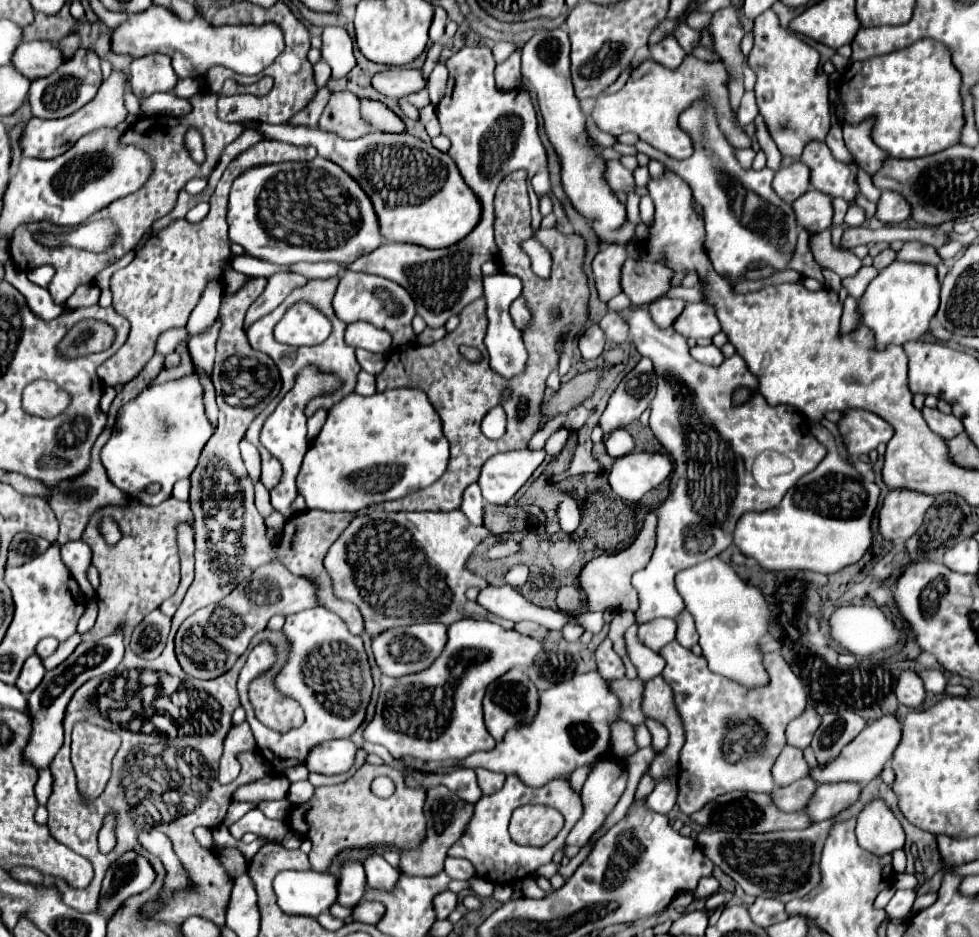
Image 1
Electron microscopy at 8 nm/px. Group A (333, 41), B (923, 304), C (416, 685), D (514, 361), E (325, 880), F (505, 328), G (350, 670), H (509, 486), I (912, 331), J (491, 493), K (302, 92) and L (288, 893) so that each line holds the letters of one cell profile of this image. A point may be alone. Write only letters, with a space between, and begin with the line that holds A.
A
B I
C
D F
E L
G
H J
K

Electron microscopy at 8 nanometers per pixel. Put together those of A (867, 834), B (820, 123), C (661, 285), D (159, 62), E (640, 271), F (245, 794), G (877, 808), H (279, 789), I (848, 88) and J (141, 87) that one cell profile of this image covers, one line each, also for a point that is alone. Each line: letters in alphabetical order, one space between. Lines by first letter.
A G
B
C E
D J
F H
I

